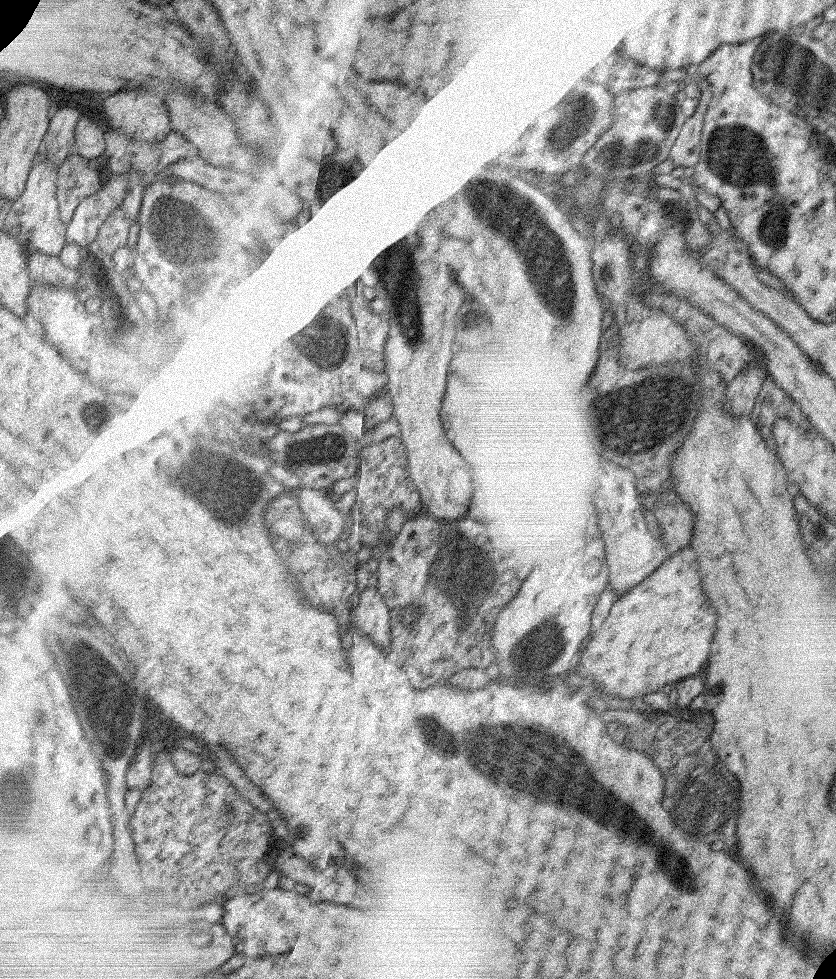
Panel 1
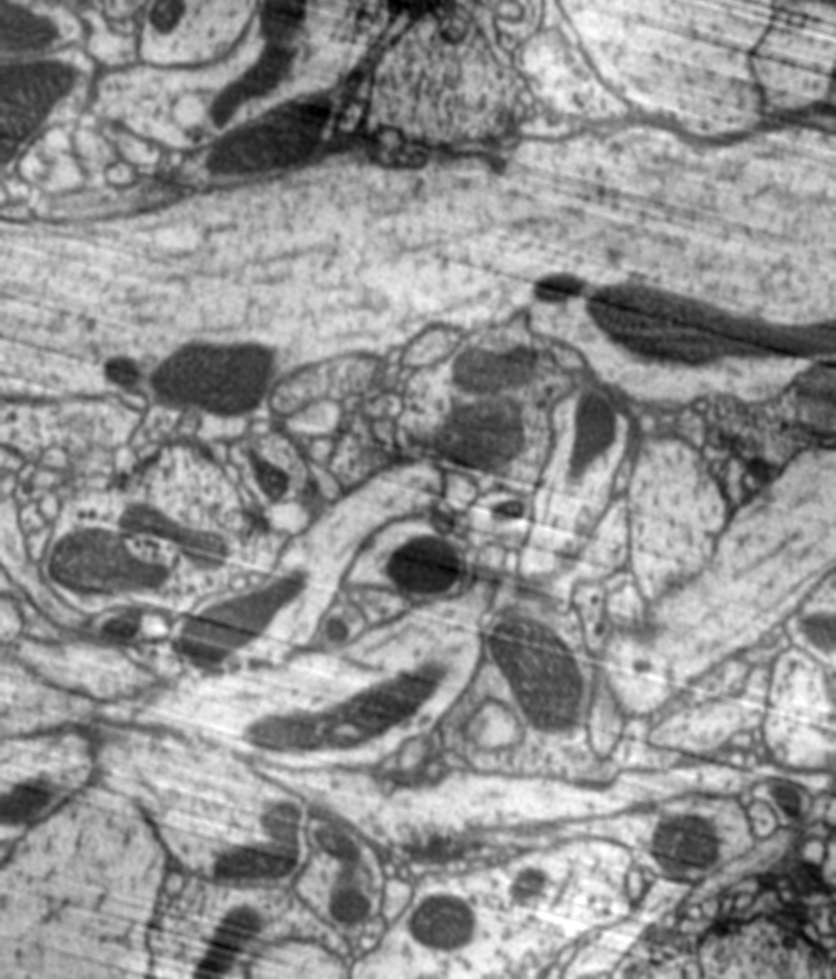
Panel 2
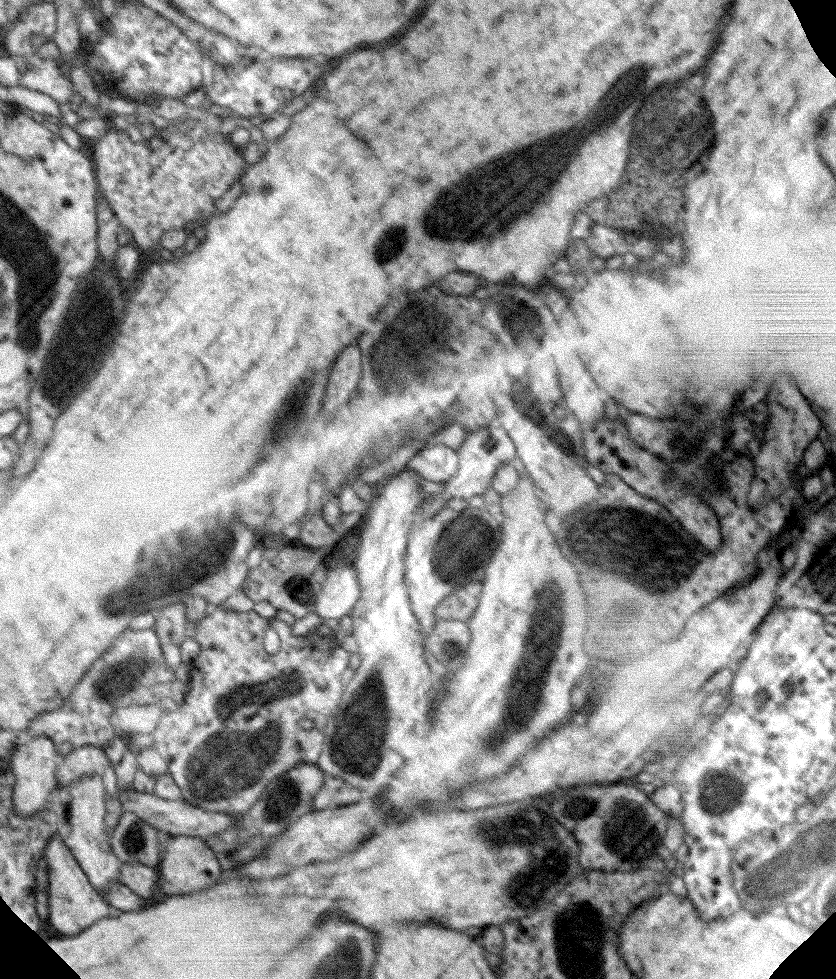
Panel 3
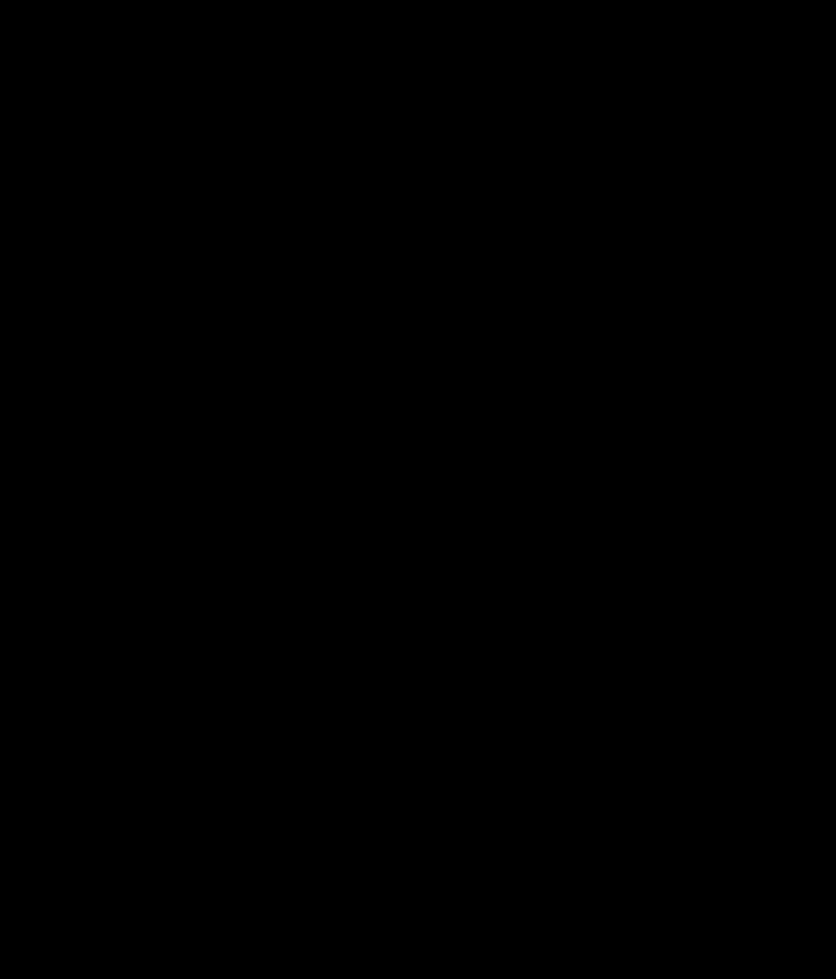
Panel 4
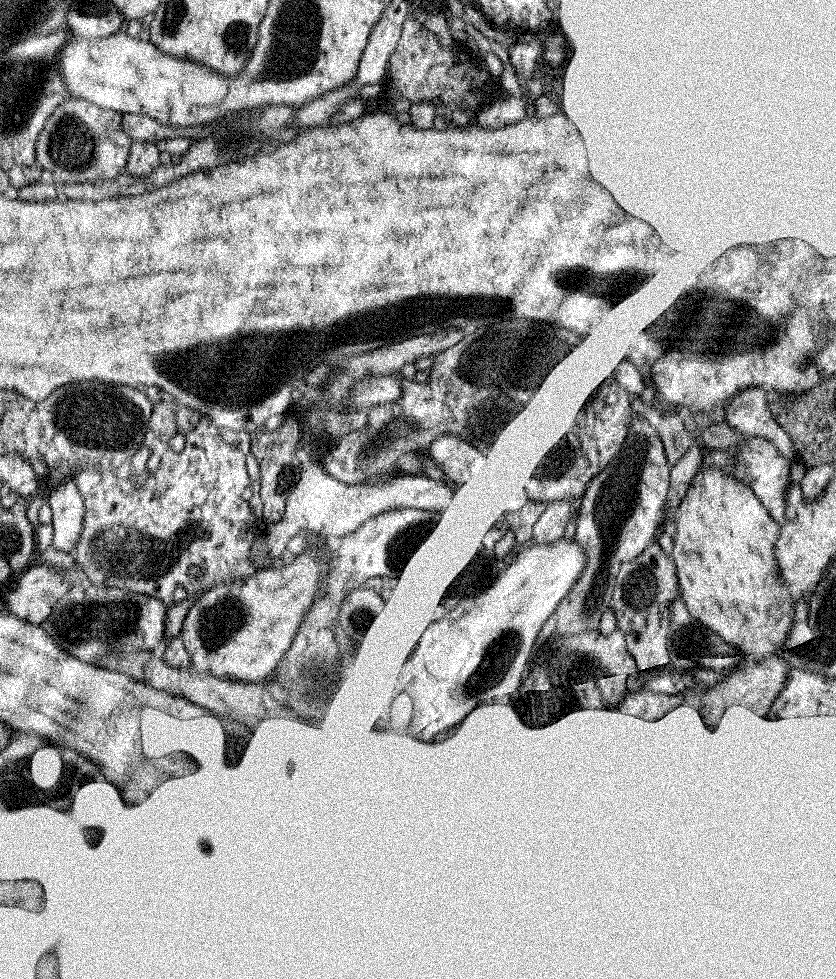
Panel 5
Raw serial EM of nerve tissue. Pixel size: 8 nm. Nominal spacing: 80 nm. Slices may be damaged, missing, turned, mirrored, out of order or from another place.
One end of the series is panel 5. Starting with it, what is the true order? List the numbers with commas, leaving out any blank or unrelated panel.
5, 3, 2, 1

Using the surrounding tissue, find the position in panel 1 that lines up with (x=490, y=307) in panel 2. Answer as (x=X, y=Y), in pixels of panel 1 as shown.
(x=393, y=675)

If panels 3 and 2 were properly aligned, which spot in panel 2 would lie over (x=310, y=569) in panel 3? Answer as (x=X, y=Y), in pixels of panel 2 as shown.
(x=295, y=478)

